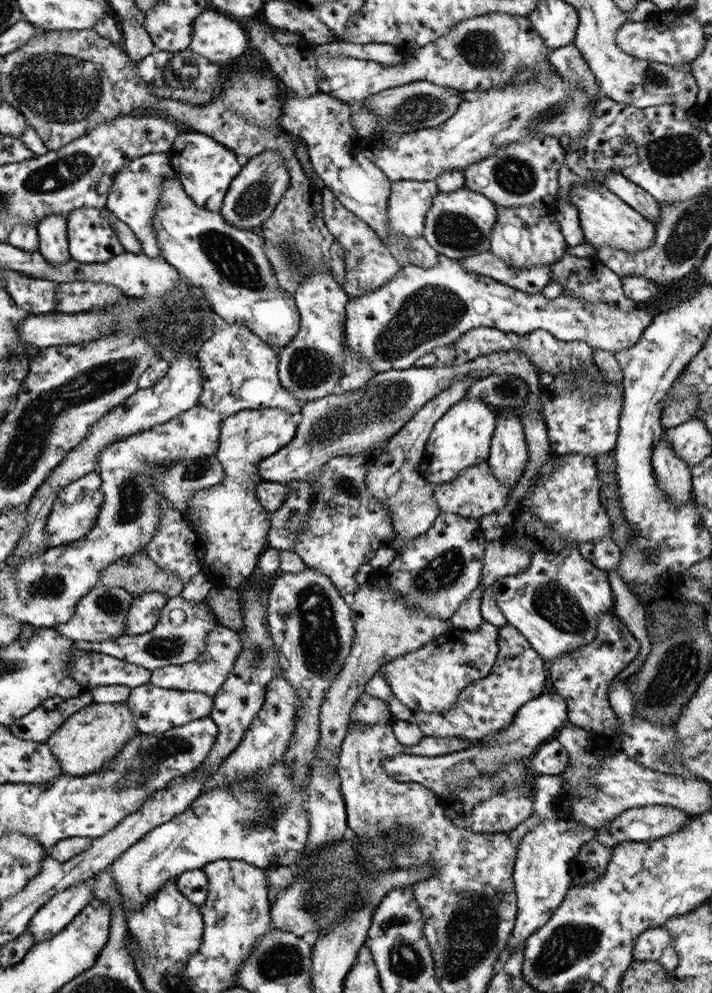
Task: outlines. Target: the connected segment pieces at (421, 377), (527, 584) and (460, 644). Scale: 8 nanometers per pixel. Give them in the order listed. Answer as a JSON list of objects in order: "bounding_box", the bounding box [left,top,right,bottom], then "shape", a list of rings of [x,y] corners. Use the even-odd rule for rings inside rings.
[{"bounding_box":[259,351,540,484],"shape":[[[522,351],[493,353],[480,356],[456,366],[441,368],[413,367],[405,370],[378,372],[370,382],[358,391],[329,394],[324,398],[311,400],[302,406],[297,420],[295,439],[282,450],[268,456],[259,464],[261,480],[286,484],[291,480],[313,482],[321,474],[323,466],[334,458],[356,458],[391,439],[421,408],[445,388],[465,378],[486,378],[490,375],[516,375],[530,385],[531,392],[538,392],[540,373],[534,369],[530,359]]]},{"bounding_box":[490,548,615,662],"shape":[[[563,548],[558,552],[540,549],[533,553],[530,568],[526,572],[501,577],[490,588],[494,591],[495,603],[506,617],[507,623],[517,628],[546,662],[552,662],[565,652],[594,642],[600,615],[612,611],[615,599],[608,571],[597,568],[582,556],[578,548]]]},{"bounding_box":[378,622,499,714],"shape":[[[484,622],[480,631],[466,631],[452,627],[447,634],[437,636],[421,646],[414,652],[407,655],[397,656],[392,660],[386,661],[380,665],[378,671],[381,672],[390,688],[393,690],[394,696],[404,706],[411,708],[413,711],[422,711],[428,714],[443,713],[448,710],[456,702],[458,693],[471,682],[483,679],[490,674],[492,667],[497,659],[498,644],[497,633],[499,628]]]}]

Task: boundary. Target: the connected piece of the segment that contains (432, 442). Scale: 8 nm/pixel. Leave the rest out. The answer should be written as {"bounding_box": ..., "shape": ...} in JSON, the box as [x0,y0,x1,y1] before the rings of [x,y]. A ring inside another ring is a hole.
{"bounding_box":[419,399,497,483],"shape":[[[462,399],[434,424],[419,464],[419,474],[429,483],[452,482],[465,468],[487,460],[497,422],[497,410],[482,400]]]}

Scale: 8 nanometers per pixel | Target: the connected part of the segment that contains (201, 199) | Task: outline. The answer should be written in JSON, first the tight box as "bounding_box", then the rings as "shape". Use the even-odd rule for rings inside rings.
{"bounding_box":[170,131,243,212],"shape":[[[193,131],[186,132],[175,139],[170,155],[173,157],[175,178],[182,182],[188,196],[200,208],[219,212],[231,180],[243,167],[236,159],[237,154],[216,142],[212,137]]]}

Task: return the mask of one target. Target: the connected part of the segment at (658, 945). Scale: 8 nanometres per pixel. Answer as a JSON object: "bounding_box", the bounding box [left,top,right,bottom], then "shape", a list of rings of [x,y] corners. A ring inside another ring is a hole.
{"bounding_box":[633,927,675,961],"shape":[[[654,927],[646,929],[633,944],[633,958],[639,961],[658,961],[675,940],[667,928]]]}

